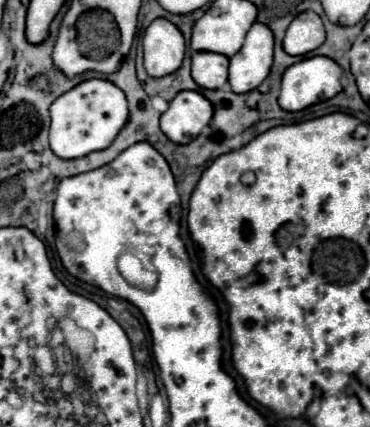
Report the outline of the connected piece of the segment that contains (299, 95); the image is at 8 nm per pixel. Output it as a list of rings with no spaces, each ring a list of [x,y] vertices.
[[[304,58],[286,68],[282,76],[278,104],[282,110],[298,112],[316,102],[330,100],[342,90],[340,76],[342,68],[332,58]]]

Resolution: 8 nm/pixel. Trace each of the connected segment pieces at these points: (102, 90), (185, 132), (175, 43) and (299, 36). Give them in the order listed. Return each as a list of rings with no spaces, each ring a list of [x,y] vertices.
[[[90,78],[64,92],[50,104],[50,148],[60,158],[80,158],[94,150],[108,148],[128,120],[128,102],[124,92],[110,80]]]
[[[184,90],[174,96],[174,100],[170,102],[170,108],[162,114],[160,128],[172,142],[188,144],[190,138],[196,138],[202,132],[202,128],[208,126],[210,120],[212,120],[212,104],[208,104],[208,100],[204,100],[204,96],[200,92]]]
[[[156,18],[144,32],[144,68],[150,76],[168,76],[184,60],[186,44],[182,32],[166,18]]]
[[[312,10],[302,12],[292,20],[288,32],[284,36],[284,50],[292,56],[302,56],[316,50],[326,40],[324,24],[320,16]]]

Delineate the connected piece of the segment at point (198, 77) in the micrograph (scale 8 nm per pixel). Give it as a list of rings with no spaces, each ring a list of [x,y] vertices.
[[[194,52],[192,78],[202,88],[224,88],[228,80],[228,58],[216,52]]]

